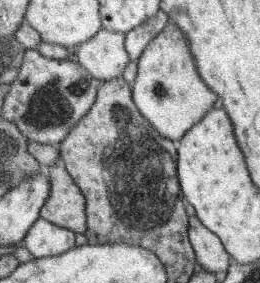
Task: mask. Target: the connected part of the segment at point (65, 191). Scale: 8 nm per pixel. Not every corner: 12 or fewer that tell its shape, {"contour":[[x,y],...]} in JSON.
{"contour":[[66,164],[50,167],[41,218],[86,234],[87,200]]}

